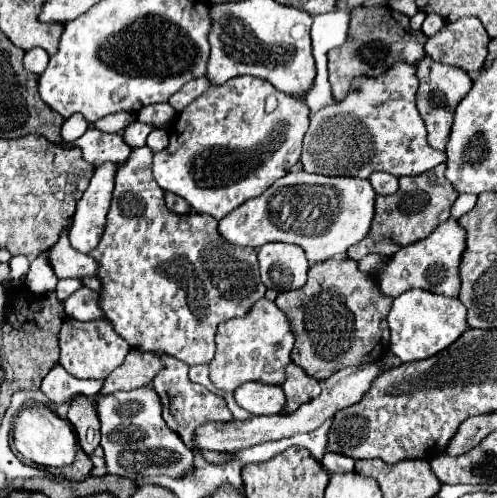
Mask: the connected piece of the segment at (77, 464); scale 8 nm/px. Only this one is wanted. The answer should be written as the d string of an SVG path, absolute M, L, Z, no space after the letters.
M78 449L78 451L76 451L74 463L62 467L60 473L62 473L64 479L70 479L70 481L82 481L82 479L86 479L86 477L90 475L90 469L92 469L90 457L88 457L82 449Z

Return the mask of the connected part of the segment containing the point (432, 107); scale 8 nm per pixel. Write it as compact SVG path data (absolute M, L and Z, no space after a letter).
M424 57L418 63L418 79L420 79L420 87L416 93L416 105L420 111L420 117L426 123L428 129L428 143L430 147L444 151L446 143L448 143L448 135L450 135L450 127L452 127L452 119L454 119L454 111L458 107L458 103L466 97L466 93L472 87L472 79L466 71L456 69L452 65L442 65L430 57Z

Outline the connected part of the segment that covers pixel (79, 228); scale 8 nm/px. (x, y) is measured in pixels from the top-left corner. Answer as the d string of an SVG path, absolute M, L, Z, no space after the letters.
M110 161L96 167L88 189L84 191L82 199L76 205L76 215L68 229L68 239L70 245L82 253L92 251L100 241L106 223L106 213L112 201L116 171L118 163Z

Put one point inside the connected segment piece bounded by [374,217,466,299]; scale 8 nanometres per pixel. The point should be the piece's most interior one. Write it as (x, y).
(432, 264)

